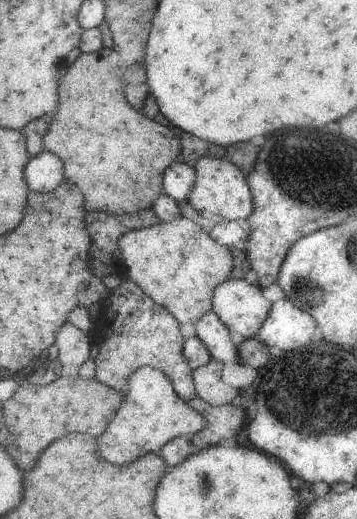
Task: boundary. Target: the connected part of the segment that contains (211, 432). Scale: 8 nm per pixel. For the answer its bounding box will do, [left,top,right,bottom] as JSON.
[188,395,250,450]

